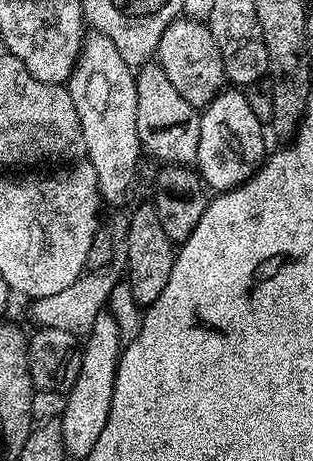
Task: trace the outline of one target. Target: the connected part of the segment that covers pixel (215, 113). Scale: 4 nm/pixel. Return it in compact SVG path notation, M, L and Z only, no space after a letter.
M230 86L200 112L200 150L196 171L202 183L215 193L240 186L254 175L267 155L266 140L262 137L264 124L252 114L245 91Z

